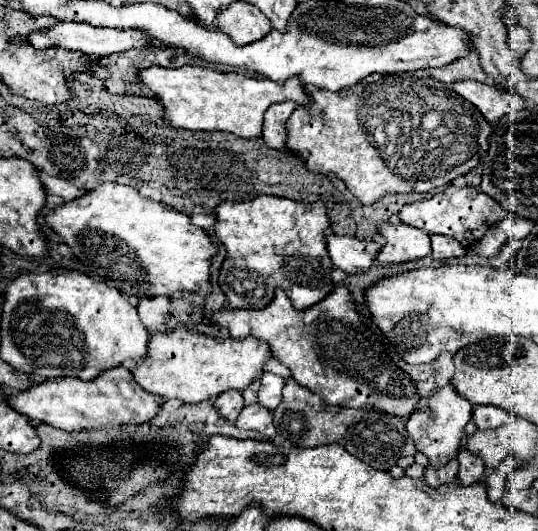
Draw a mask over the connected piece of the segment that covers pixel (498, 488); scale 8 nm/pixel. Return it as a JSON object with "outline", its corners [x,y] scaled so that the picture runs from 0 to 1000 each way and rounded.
{"outline":[[[944,857],[944,864],[937,864],[922,883],[918,891],[907,895],[903,902],[903,925],[907,925],[907,940],[914,947],[926,947],[933,940],[933,928],[937,928],[937,906],[941,898],[963,879],[970,876],[970,864],[963,857]]]}

